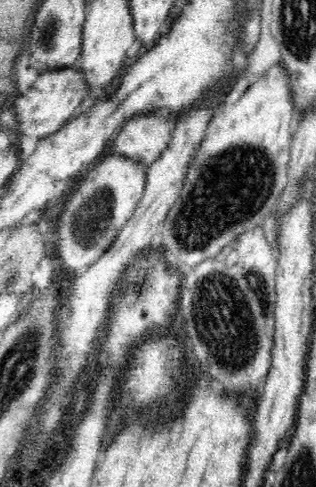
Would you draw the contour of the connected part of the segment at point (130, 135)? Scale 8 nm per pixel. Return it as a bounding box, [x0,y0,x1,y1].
[114,109,173,168]

